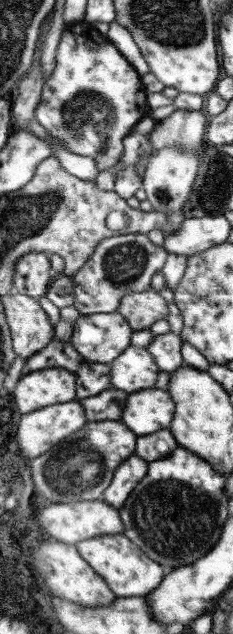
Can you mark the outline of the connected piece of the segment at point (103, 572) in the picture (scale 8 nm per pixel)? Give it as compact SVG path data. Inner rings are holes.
M98 536L76 545L86 562L106 580L118 597L147 597L161 586L165 579L164 568L153 557L149 557L129 537Z

